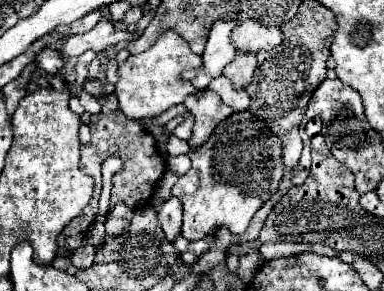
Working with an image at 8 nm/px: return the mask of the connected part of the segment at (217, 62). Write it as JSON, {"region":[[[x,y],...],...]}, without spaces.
{"region":[[[237,19],[233,21],[217,21],[211,27],[205,53],[203,53],[203,65],[197,69],[185,69],[183,81],[191,81],[195,89],[205,89],[211,79],[219,77],[223,73],[223,67],[233,61],[237,55],[237,49],[231,45],[231,29],[237,25]]]}

